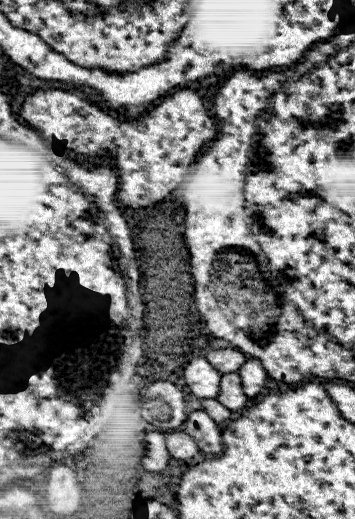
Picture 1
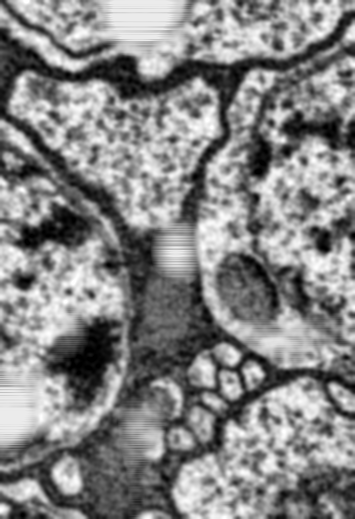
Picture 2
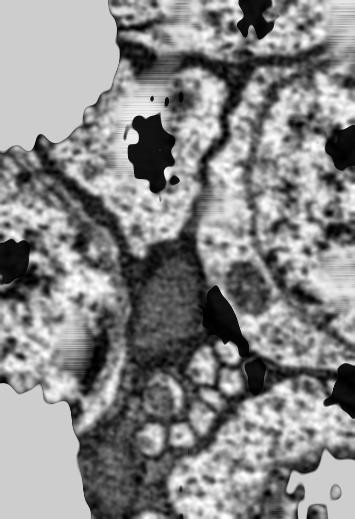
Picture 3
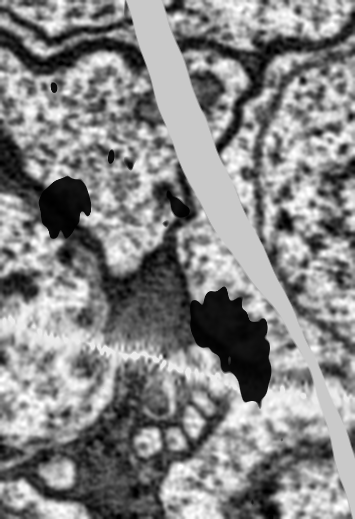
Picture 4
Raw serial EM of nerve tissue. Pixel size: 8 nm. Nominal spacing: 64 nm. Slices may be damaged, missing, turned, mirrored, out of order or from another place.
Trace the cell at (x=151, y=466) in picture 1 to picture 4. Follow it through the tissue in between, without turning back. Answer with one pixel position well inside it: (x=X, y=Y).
(x=149, y=442)

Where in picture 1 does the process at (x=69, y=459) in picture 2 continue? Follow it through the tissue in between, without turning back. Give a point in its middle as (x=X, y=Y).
(x=63, y=493)

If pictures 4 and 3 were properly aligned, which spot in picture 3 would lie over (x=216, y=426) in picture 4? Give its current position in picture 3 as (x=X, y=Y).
(x=227, y=417)

